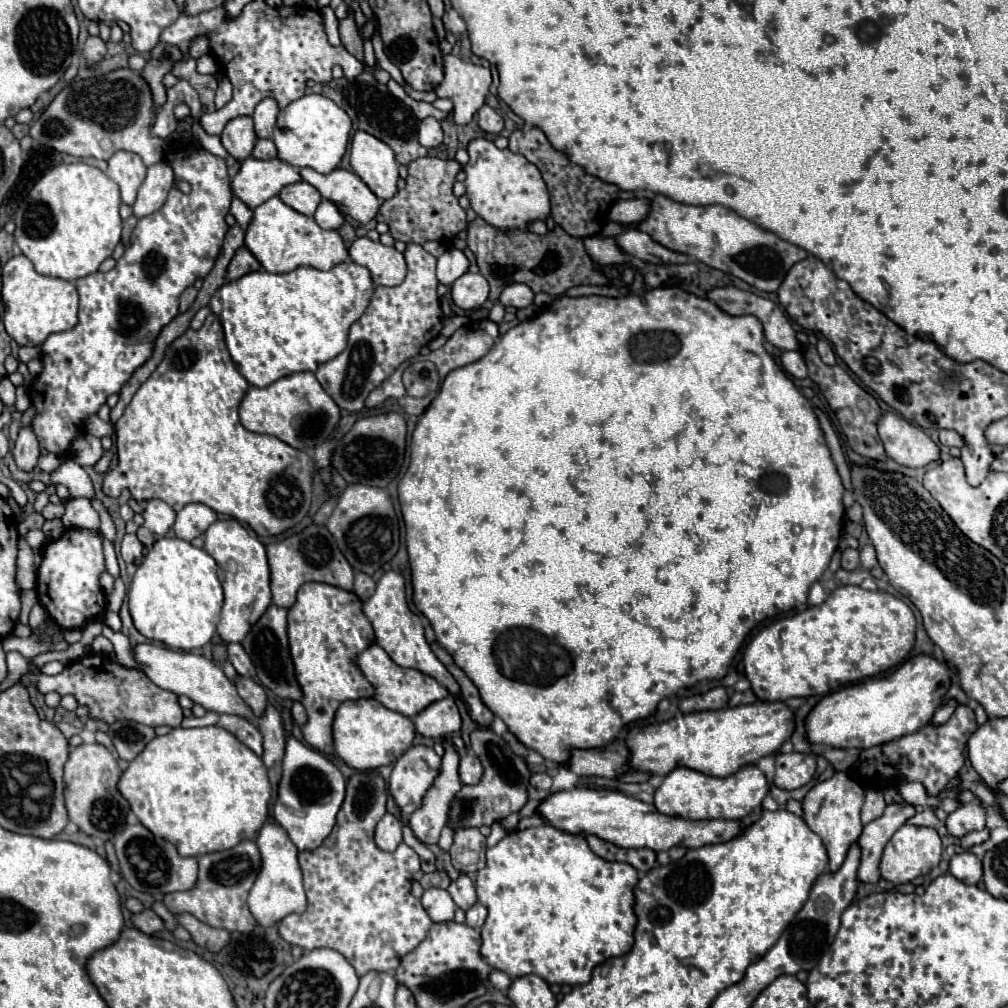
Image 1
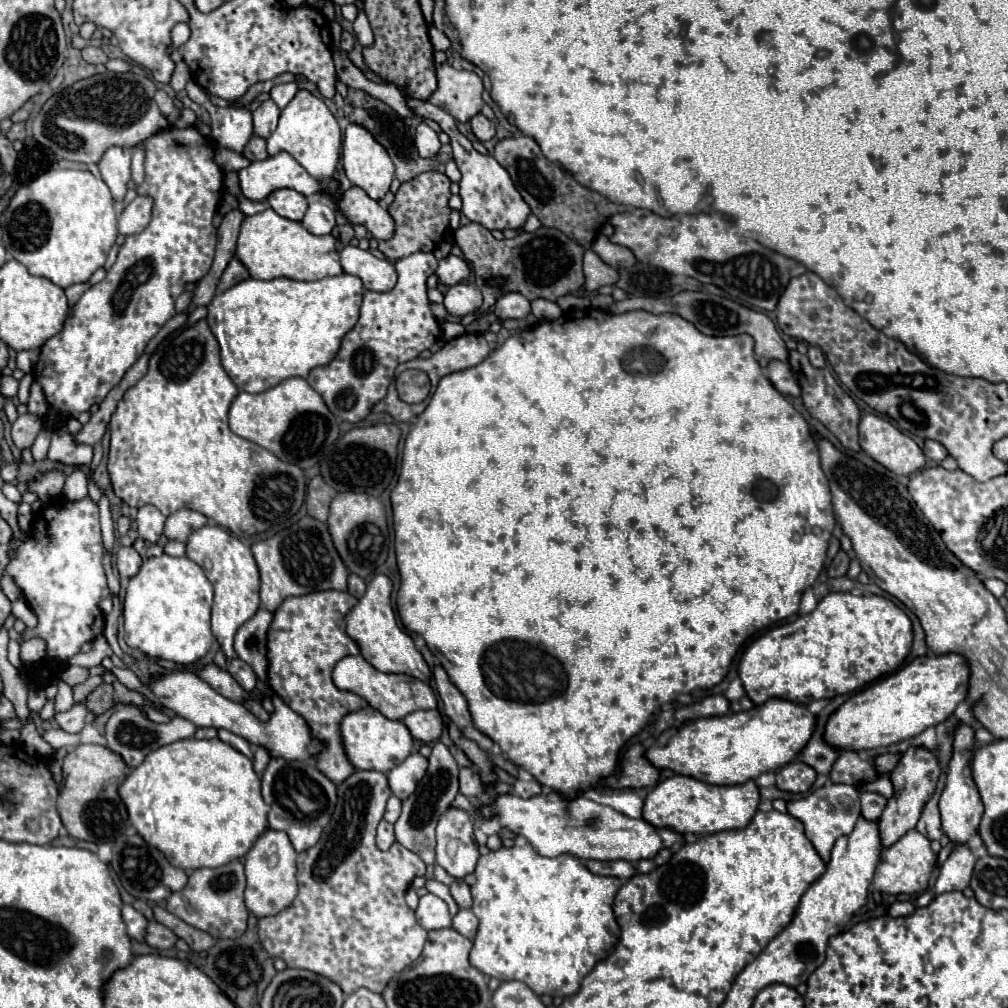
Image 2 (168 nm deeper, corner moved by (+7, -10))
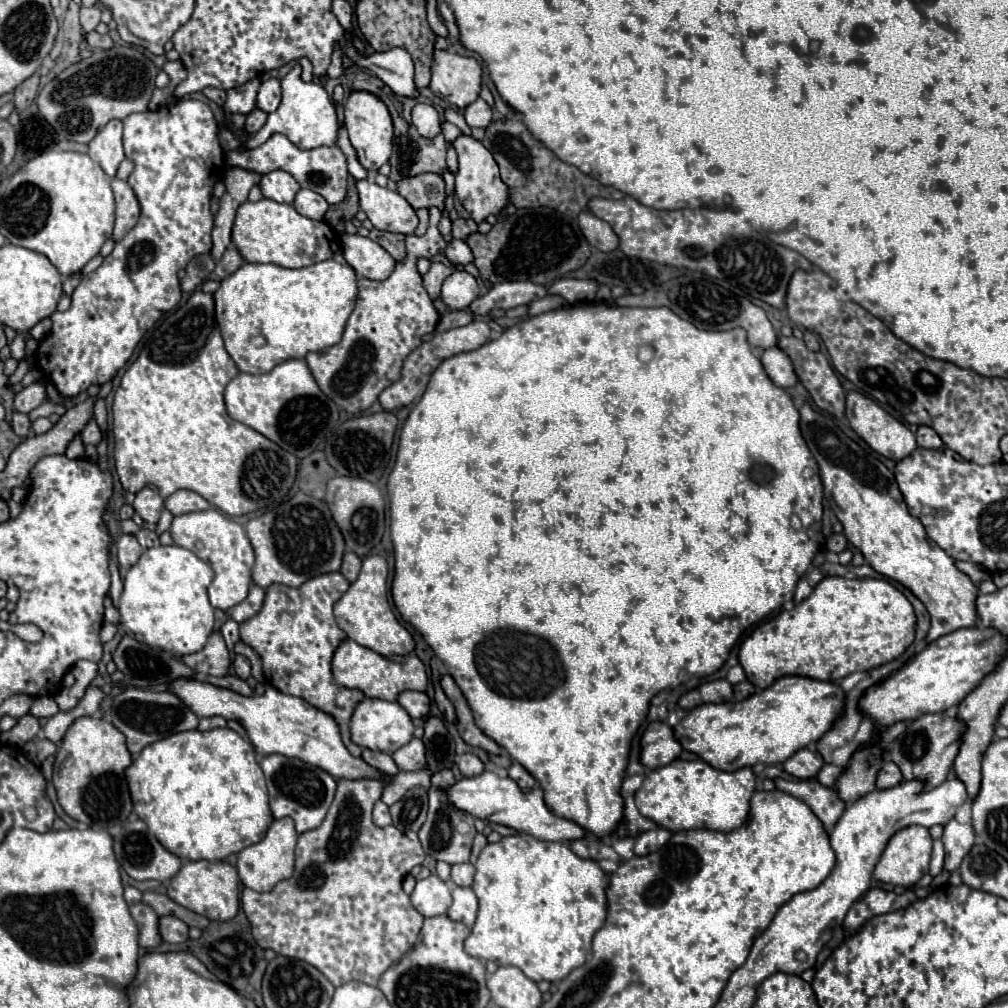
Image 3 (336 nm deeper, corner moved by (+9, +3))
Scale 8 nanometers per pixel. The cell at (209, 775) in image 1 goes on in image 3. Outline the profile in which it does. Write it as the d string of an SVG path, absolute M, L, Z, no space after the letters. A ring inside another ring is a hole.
M214 728L208 732L190 730L148 744L140 756L126 768L126 780L134 804L134 812L146 822L158 842L186 860L224 860L228 854L238 854L242 848L264 838L272 818L264 774L256 762L256 752L250 742L230 728Z

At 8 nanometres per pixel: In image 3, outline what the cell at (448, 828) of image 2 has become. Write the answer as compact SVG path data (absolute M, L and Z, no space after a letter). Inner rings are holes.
M442 770L438 774L432 776L432 786L430 786L430 810L428 810L428 820L424 822L424 826L418 832L418 838L422 842L422 848L428 856L432 856L434 860L444 860L448 864L458 864L458 862L468 862L470 858L470 850L472 850L472 840L476 836L476 828L474 828L474 816L470 816L468 812L462 812L458 808L454 808L454 804L450 804L448 796L444 794L446 788L450 788L450 784L454 784L454 774L452 770Z

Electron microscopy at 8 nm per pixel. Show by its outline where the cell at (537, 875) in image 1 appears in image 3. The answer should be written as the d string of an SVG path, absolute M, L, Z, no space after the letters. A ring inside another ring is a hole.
M514 834L504 836L496 844L486 844L474 868L472 890L478 898L478 918L464 942L464 950L470 956L516 966L534 982L560 982L586 962L592 938L602 928L608 908L608 876L594 860L578 858L566 842L542 842L530 834Z

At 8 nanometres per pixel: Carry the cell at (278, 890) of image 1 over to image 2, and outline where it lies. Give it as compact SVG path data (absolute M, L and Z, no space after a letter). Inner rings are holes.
M268 829L256 845L250 849L250 853L244 857L244 869L246 869L246 891L244 901L248 911L252 911L256 917L268 917L276 915L282 909L286 909L296 893L298 893L297 881L297 853L284 831Z

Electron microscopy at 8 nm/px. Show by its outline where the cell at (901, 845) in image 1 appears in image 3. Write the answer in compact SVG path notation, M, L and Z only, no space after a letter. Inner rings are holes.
M906 826L890 838L874 868L874 878L886 884L912 888L922 874L928 872L930 854L932 838L928 828Z

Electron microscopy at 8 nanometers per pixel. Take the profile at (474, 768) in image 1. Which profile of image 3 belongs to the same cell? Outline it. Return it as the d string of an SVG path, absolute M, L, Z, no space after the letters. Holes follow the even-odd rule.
M462 754L462 756L458 756L458 768L460 768L462 776L466 776L466 778L478 776L478 774L484 772L484 764L474 754Z

